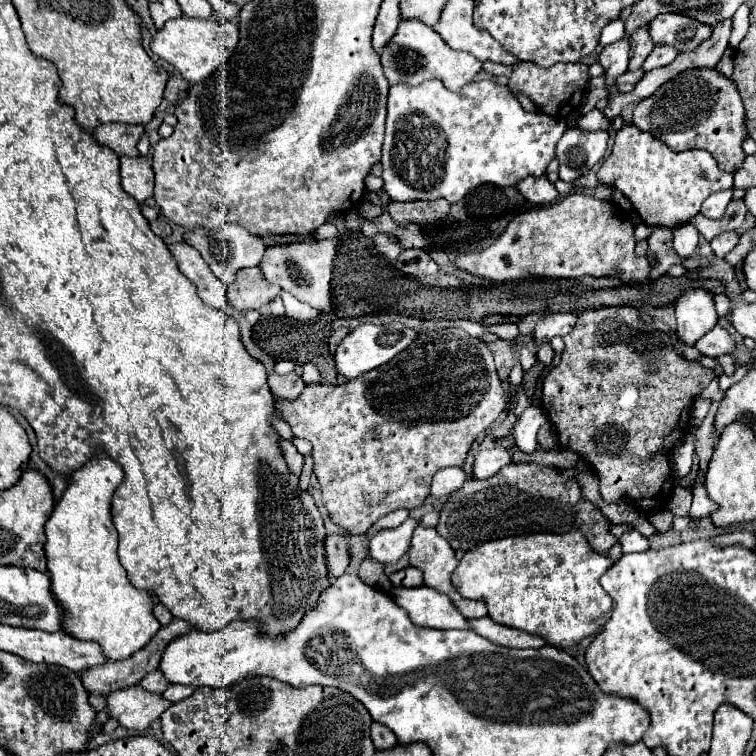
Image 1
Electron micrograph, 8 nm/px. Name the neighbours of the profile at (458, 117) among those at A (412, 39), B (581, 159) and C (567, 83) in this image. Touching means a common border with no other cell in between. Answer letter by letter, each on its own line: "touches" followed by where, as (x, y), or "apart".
A: touches (431, 79)
B: touches (558, 142)
C: touches (551, 115)

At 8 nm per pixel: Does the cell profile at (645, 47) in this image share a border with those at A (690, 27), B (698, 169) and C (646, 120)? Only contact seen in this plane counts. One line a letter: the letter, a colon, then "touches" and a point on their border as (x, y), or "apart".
A: touches (650, 37)
B: apart
C: apart

